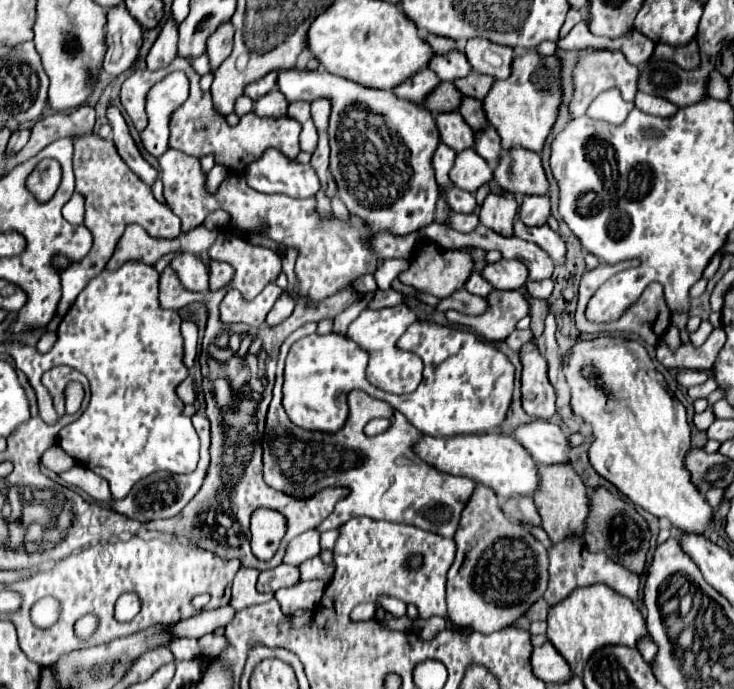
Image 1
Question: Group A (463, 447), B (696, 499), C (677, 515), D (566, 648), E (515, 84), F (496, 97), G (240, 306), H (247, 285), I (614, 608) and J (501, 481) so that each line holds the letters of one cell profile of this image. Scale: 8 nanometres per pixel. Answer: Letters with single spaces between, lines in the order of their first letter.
A J
B C
D I
E F
G
H

